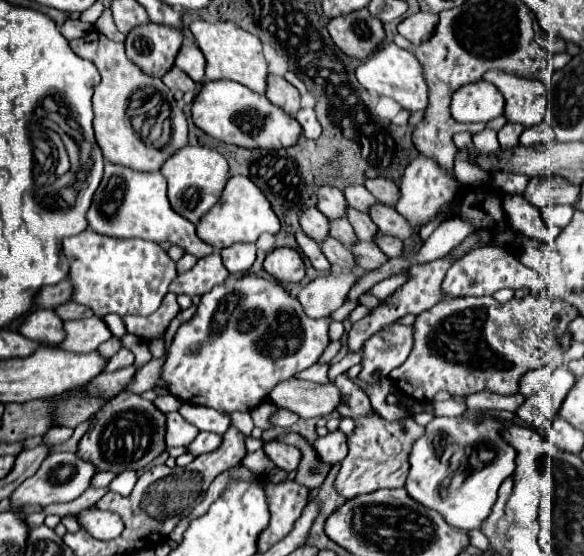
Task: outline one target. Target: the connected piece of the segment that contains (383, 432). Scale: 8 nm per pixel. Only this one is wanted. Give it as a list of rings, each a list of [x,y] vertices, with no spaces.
[[[343,373],[335,379],[335,385],[341,389],[343,401],[337,407],[339,415],[353,417],[355,429],[351,435],[347,435],[349,455],[341,463],[339,475],[335,479],[335,491],[345,497],[353,499],[363,493],[371,493],[383,487],[403,487],[405,479],[409,475],[409,449],[417,437],[421,437],[423,427],[413,421],[411,415],[399,419],[399,421],[387,421],[375,413],[371,413],[369,397]]]

